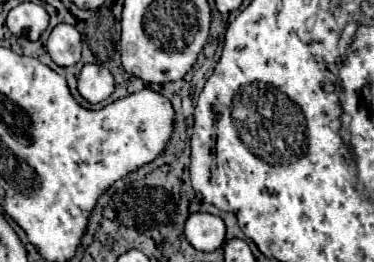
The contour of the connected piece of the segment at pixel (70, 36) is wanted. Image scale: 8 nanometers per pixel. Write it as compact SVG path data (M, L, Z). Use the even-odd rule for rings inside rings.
M58 24L48 38L48 54L58 66L74 66L80 62L82 52L82 36L70 24Z

